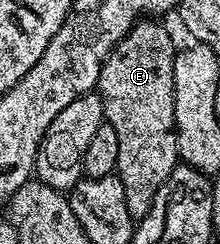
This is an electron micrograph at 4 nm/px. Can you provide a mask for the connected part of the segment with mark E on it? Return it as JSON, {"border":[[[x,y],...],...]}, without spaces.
{"border":[[[147,17],[138,20],[134,24],[134,28],[121,40],[112,50],[110,56],[104,61],[102,72],[98,78],[98,86],[96,92],[103,101],[103,113],[105,122],[112,125],[112,129],[116,129],[116,138],[120,141],[120,157],[118,158],[118,170],[116,172],[118,180],[124,185],[124,199],[128,201],[128,213],[136,221],[143,219],[148,213],[148,209],[152,209],[152,201],[156,197],[156,193],[160,189],[160,185],[164,185],[164,181],[168,181],[168,177],[172,173],[174,167],[179,166],[180,156],[178,154],[178,137],[174,134],[174,86],[172,85],[172,69],[174,68],[174,57],[176,54],[176,46],[174,47],[174,39],[170,36],[168,28],[154,17]]]}

